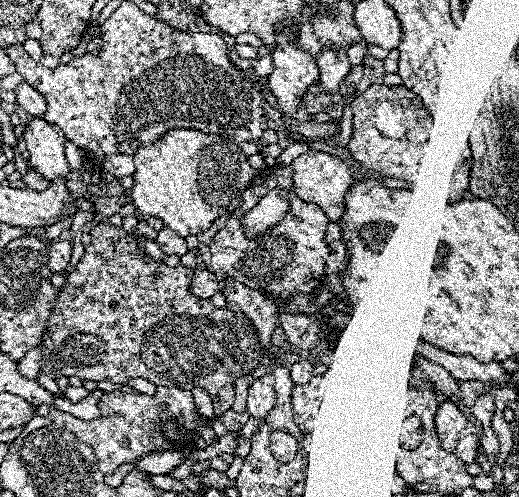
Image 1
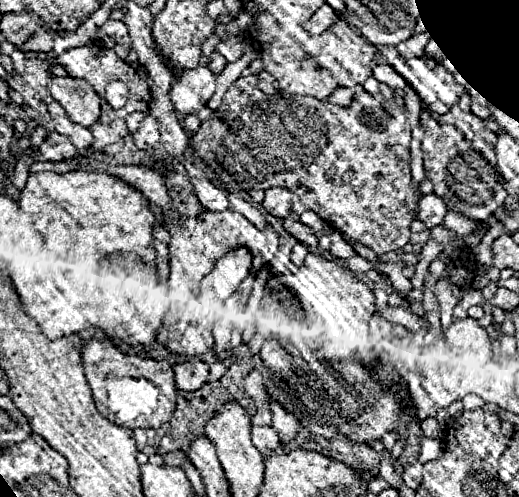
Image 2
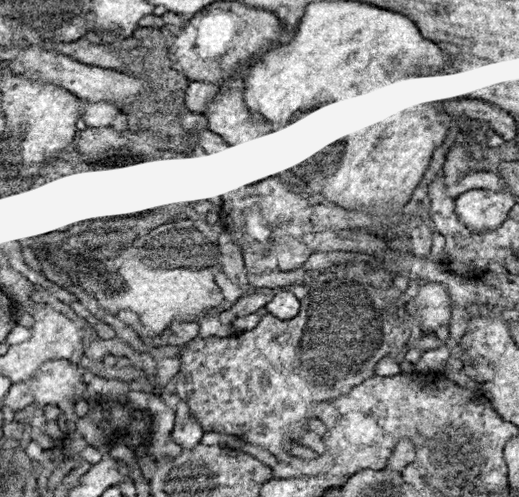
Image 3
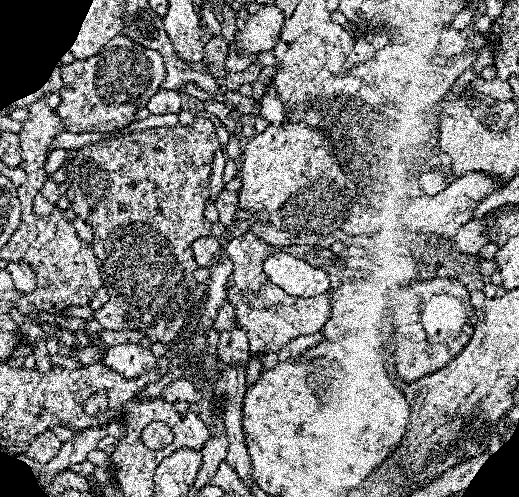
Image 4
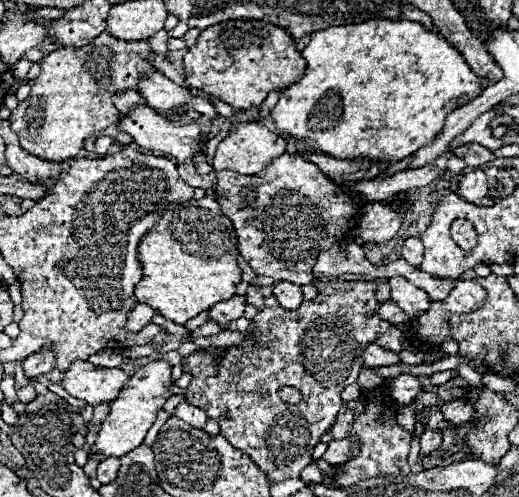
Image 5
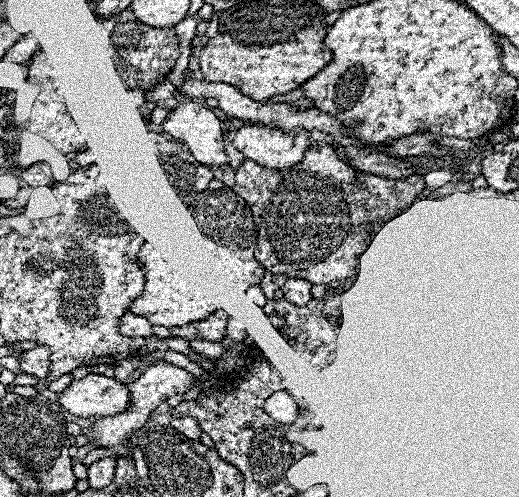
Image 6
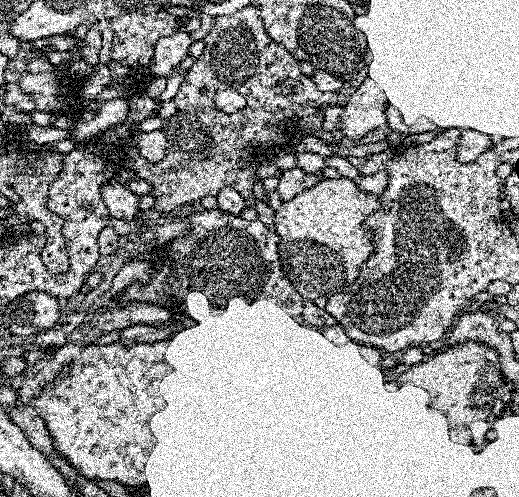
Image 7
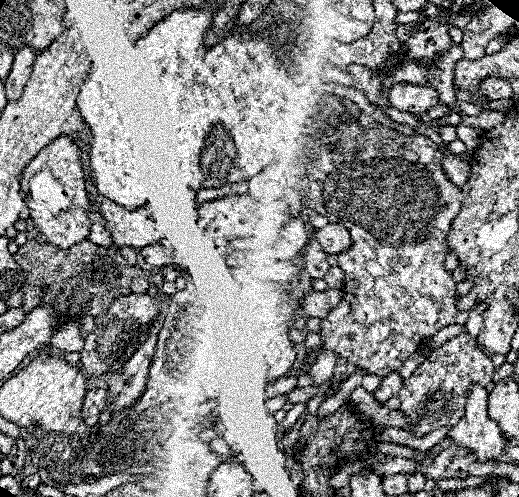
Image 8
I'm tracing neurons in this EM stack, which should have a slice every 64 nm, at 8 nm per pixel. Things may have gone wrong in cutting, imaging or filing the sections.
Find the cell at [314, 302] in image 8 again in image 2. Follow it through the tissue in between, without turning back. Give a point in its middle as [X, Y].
[340, 248]

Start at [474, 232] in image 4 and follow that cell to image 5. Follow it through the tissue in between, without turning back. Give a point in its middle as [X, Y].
[162, 94]

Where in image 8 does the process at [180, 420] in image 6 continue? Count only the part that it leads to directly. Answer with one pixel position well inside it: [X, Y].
[390, 388]

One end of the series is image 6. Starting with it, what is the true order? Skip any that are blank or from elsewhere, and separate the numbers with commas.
6, 7, 5, 1, 4, 2, 3, 8

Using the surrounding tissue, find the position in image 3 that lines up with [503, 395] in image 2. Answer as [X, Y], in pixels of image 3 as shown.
[6, 365]

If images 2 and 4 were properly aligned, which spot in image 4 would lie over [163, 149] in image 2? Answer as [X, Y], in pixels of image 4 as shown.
[194, 374]

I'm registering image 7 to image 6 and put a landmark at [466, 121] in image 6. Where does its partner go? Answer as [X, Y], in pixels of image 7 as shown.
[74, 361]

